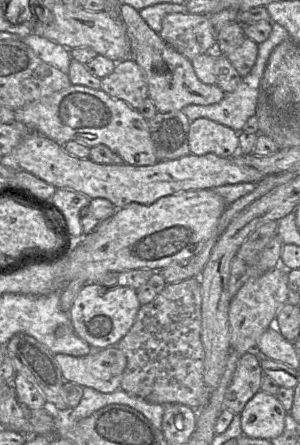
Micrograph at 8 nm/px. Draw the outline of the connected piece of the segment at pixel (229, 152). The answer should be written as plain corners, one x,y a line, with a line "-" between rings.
198,118
190,123
188,142
190,154
214,154
219,157
234,157
239,153
239,132
207,118

